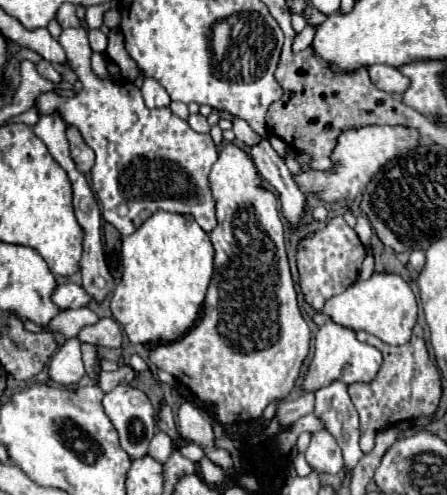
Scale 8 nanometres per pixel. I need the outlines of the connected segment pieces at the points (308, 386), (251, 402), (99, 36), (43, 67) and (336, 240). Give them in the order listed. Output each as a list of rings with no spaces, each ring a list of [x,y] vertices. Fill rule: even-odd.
[[[328,320],[318,330],[314,346],[316,346],[314,348],[316,354],[312,358],[308,374],[304,378],[304,390],[310,390],[310,392],[316,392],[318,388],[322,388],[334,380],[342,380],[346,384],[370,382],[382,364],[382,354],[378,348],[356,340],[356,332],[352,328],[344,328],[342,324],[336,324],[332,320]]]
[[[234,142],[222,144],[218,160],[210,172],[210,188],[216,200],[218,226],[210,236],[216,256],[202,320],[180,340],[158,344],[150,352],[150,360],[160,370],[170,372],[176,380],[188,386],[198,402],[224,426],[234,424],[236,420],[260,418],[272,400],[286,398],[292,392],[310,350],[310,328],[296,304],[276,192],[262,186],[262,176],[256,172],[256,164]],[[218,328],[226,328],[226,336],[220,334]]]
[[[88,30],[88,40],[90,40],[90,48],[94,52],[104,52],[106,50],[106,36],[100,30]]]
[[[40,60],[40,62],[36,64],[36,68],[38,68],[40,76],[44,76],[46,80],[50,80],[50,82],[54,82],[54,84],[60,84],[60,82],[62,82],[62,76],[60,76],[60,74],[54,70],[54,66],[52,66],[50,62]]]
[[[342,216],[330,218],[322,230],[316,230],[312,236],[304,236],[296,252],[300,288],[302,288],[304,300],[314,310],[322,310],[326,300],[344,292],[350,284],[356,282],[364,256],[366,256],[364,244],[358,240],[356,232],[344,222]]]

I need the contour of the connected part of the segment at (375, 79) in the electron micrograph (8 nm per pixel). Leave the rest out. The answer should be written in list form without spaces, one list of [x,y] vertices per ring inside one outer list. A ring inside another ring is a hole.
[[[386,64],[368,66],[368,74],[372,84],[388,94],[404,94],[410,84],[410,80],[398,68],[386,66]]]

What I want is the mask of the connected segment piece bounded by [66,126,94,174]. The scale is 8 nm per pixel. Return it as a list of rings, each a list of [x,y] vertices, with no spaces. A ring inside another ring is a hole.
[[[68,126],[66,134],[68,134],[68,142],[70,142],[70,154],[72,154],[78,170],[84,172],[84,174],[90,172],[90,168],[94,166],[94,152],[92,152],[92,148],[82,140],[78,128]]]

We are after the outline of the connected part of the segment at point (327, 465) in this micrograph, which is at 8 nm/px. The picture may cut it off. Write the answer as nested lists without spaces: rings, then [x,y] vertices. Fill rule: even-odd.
[[[326,430],[312,434],[310,446],[306,450],[306,462],[314,470],[326,472],[326,474],[338,474],[344,468],[344,458],[342,458],[340,446],[336,444],[334,436]]]

